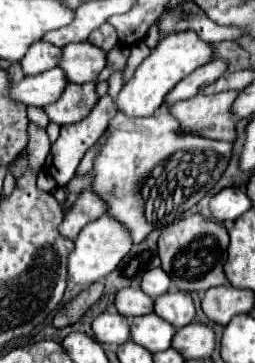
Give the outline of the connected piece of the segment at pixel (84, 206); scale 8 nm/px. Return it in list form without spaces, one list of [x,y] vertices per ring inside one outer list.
[[[88,189],[86,193],[80,195],[76,205],[64,215],[60,233],[68,239],[76,239],[80,229],[86,223],[102,217],[106,211],[108,211],[108,205],[104,205],[104,201],[100,201],[100,197],[96,197],[96,193],[92,193],[92,189]]]

